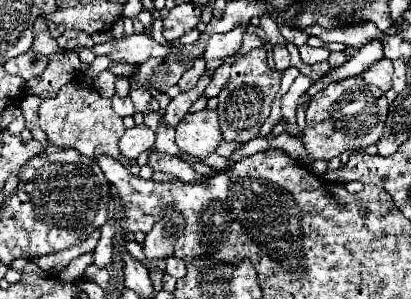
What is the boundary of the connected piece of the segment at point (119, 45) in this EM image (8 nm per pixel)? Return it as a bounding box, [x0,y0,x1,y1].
[91,34,171,66]

